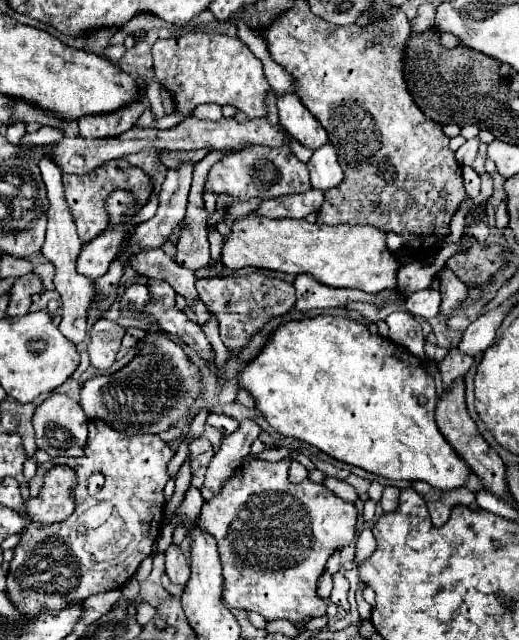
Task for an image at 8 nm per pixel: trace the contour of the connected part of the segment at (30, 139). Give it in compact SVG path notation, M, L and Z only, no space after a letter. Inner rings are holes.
M43 126L43 128L39 128L39 130L31 132L31 134L25 134L17 146L21 146L21 148L27 148L27 146L47 146L47 144L59 142L61 138L63 138L61 130Z

